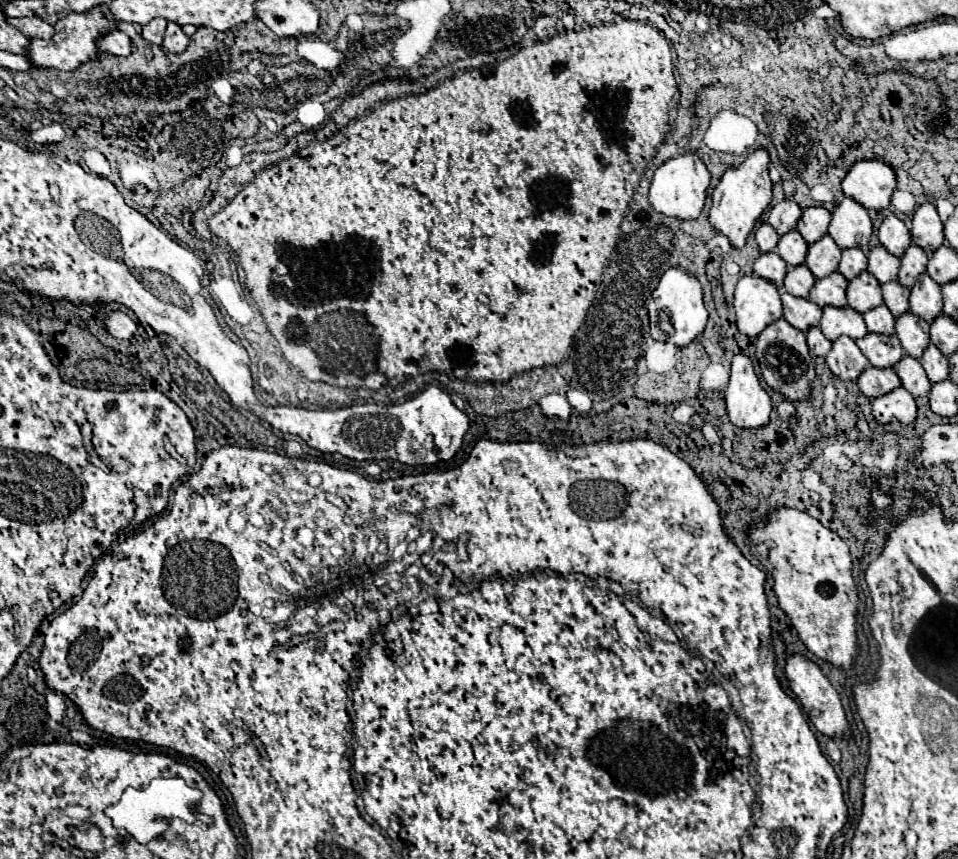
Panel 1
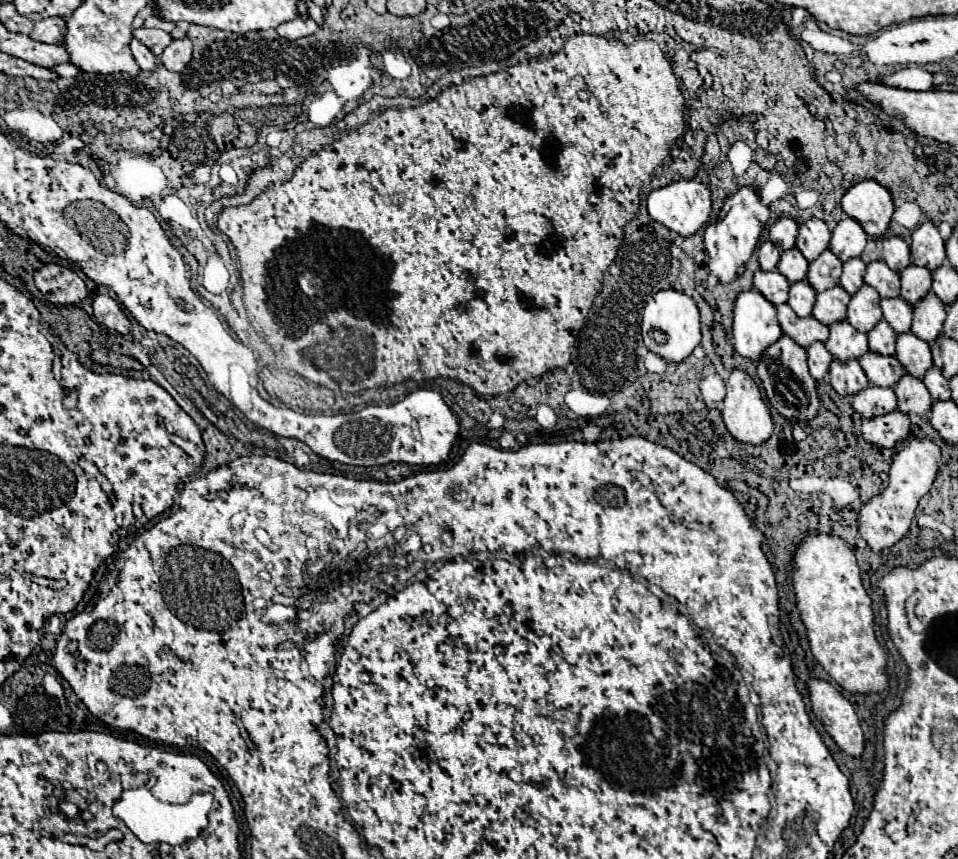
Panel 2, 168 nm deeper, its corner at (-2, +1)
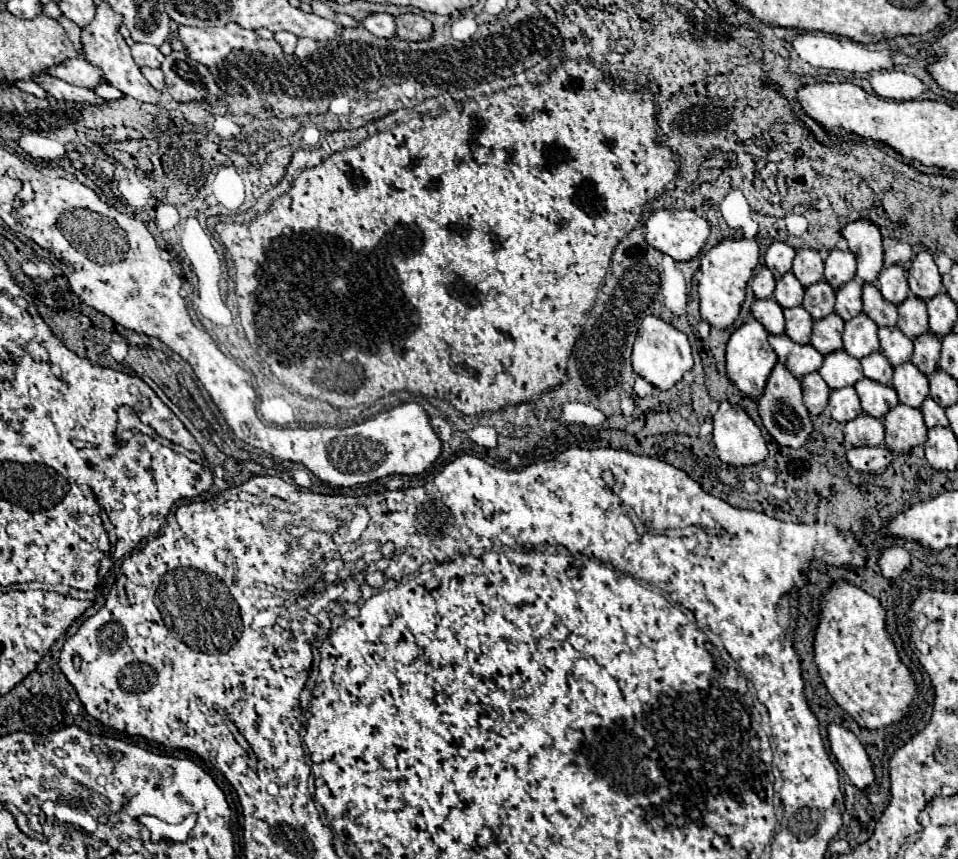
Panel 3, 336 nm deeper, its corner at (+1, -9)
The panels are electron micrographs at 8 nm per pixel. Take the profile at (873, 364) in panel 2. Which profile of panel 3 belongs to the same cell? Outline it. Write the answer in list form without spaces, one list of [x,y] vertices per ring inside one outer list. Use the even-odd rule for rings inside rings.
[[[862,379],[856,383],[856,393],[860,397],[862,411],[868,413],[870,417],[884,417],[888,409],[892,409],[898,403],[898,395],[892,387],[880,385],[872,379]]]

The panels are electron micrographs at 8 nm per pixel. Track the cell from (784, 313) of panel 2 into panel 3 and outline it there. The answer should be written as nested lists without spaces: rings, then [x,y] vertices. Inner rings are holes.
[[[772,335],[768,343],[778,355],[778,363],[782,363],[796,379],[802,379],[804,375],[818,371],[824,361],[824,355],[818,353],[812,345],[798,345],[788,335]]]

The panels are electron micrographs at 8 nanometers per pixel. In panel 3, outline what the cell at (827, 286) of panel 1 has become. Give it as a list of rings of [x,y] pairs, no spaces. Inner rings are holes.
[[[832,313],[814,323],[810,345],[816,351],[820,351],[822,355],[840,351],[842,349],[842,331],[844,331],[844,321],[836,313]]]

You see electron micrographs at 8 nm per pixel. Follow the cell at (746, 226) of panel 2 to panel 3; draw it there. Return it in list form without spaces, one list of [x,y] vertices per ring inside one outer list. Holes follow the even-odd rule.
[[[726,239],[718,247],[712,247],[700,259],[700,283],[698,283],[698,297],[700,297],[700,317],[714,329],[730,327],[740,313],[748,279],[758,263],[758,243],[754,239]]]

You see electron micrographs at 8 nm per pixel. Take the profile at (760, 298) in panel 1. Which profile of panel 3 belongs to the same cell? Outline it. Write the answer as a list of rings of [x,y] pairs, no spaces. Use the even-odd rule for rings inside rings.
[[[756,319],[744,323],[740,329],[736,329],[732,333],[728,347],[726,347],[726,373],[728,373],[728,379],[752,401],[758,401],[762,397],[764,385],[766,385],[776,361],[778,361],[776,353],[768,345],[768,333]]]

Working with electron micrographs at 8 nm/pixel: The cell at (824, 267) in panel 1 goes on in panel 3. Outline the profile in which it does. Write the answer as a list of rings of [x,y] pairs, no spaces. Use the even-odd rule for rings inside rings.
[[[826,281],[810,285],[804,293],[802,307],[814,317],[814,321],[828,317],[834,311],[834,289]]]

